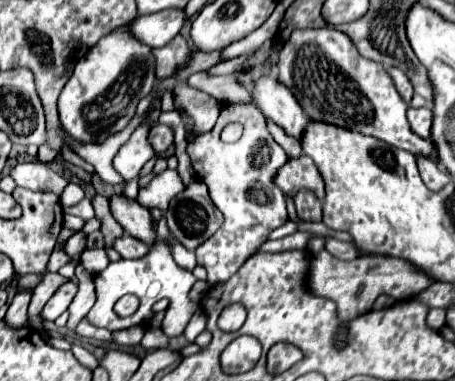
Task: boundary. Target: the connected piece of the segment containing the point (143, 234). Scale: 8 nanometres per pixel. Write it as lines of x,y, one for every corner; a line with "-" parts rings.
115,194
109,198
109,208
111,208
113,218
123,226
123,230
127,234
131,234
147,244
151,244
151,240
155,240
151,214
137,200

